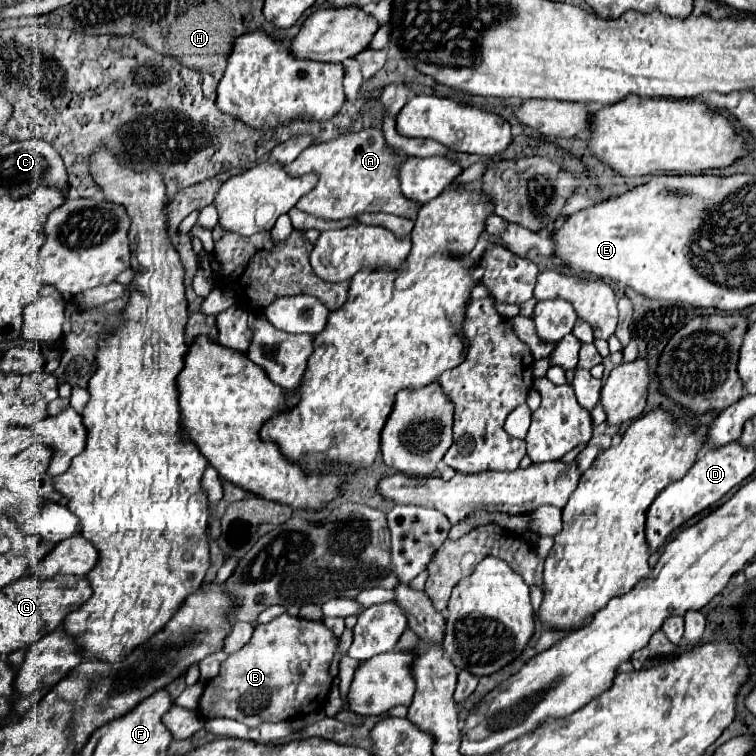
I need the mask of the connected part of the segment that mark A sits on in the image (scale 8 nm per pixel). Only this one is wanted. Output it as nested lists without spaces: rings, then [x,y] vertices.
[[[364,128],[360,132],[342,134],[328,142],[312,144],[296,158],[294,164],[286,166],[294,176],[308,172],[320,174],[318,184],[298,200],[296,208],[328,220],[354,218],[364,212],[388,212],[414,220],[420,206],[402,198],[398,182],[398,166],[402,164],[402,158],[406,158],[406,154],[400,154],[388,146],[378,128]]]

